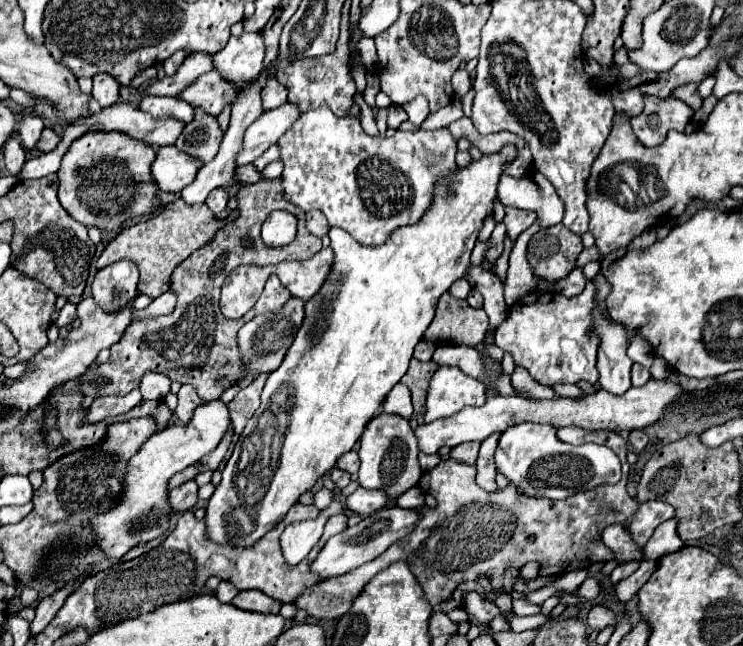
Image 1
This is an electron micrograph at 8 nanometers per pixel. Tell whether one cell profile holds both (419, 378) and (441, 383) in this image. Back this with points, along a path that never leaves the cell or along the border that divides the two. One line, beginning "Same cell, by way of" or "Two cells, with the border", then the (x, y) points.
Two cells, with the border (426, 406), (428, 388), (432, 376), (435, 374), (435, 371), (437, 371), (437, 367)

